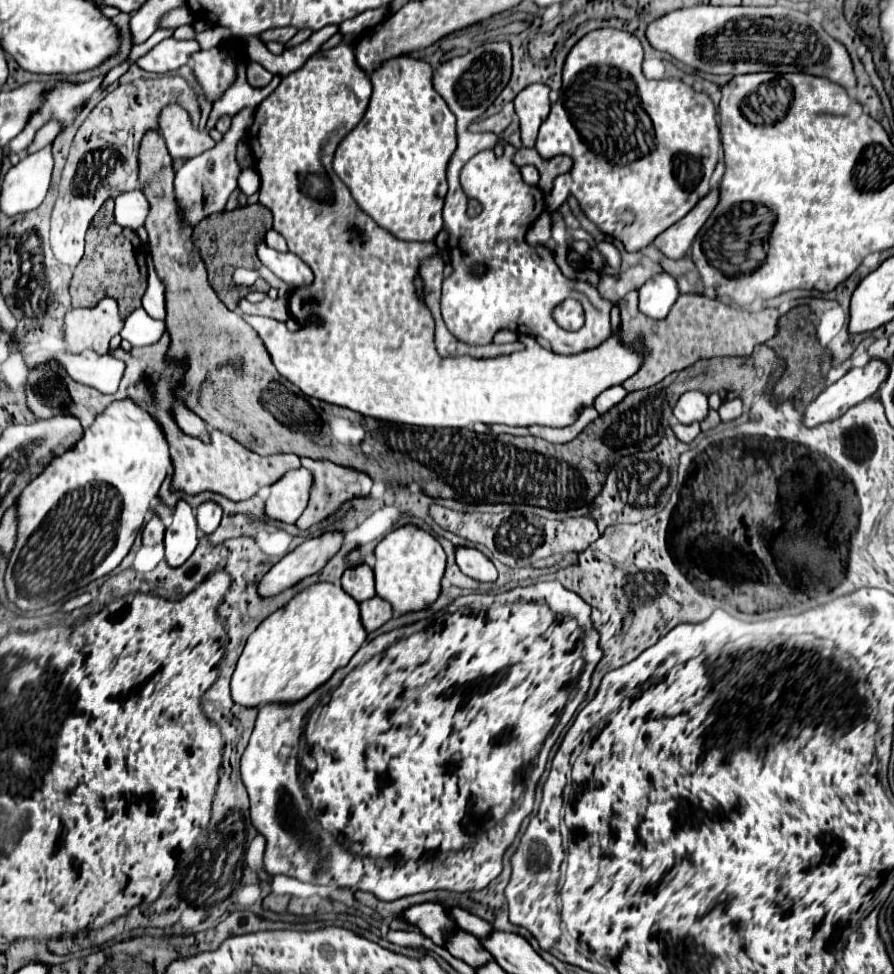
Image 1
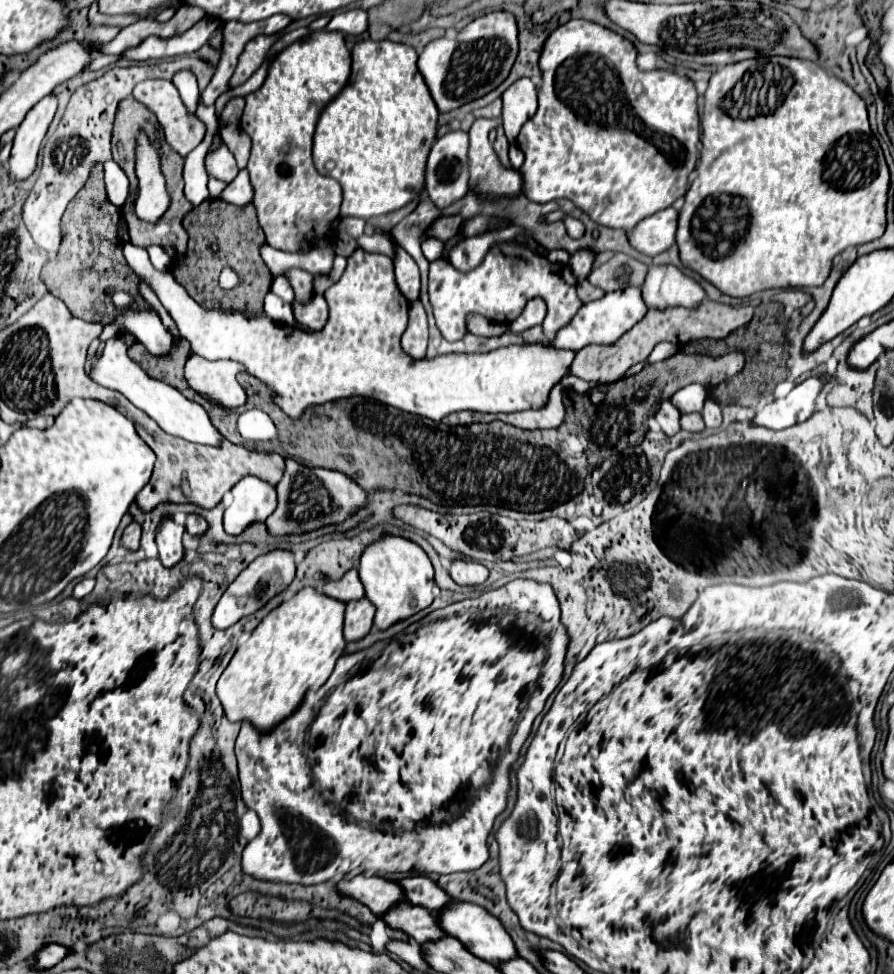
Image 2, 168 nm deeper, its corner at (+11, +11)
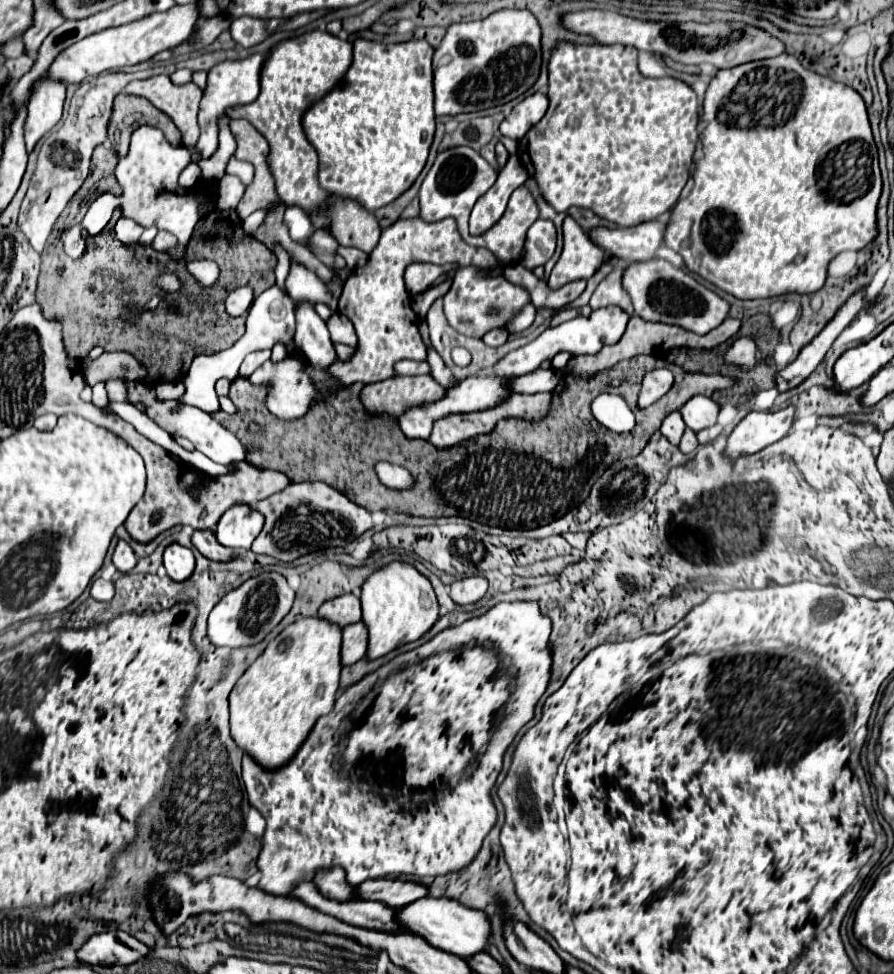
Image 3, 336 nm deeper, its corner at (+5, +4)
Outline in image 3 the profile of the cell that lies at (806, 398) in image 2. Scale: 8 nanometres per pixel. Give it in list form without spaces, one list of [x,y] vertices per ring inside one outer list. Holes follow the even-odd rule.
[[[788,405],[780,411],[752,411],[748,413],[738,427],[728,437],[726,455],[738,457],[738,455],[750,455],[766,445],[776,443],[782,439],[794,425],[794,413],[796,407]]]

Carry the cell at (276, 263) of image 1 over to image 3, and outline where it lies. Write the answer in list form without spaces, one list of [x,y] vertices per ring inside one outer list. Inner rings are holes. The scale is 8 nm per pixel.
[[[312,301],[296,303],[294,343],[300,347],[302,353],[306,353],[306,359],[310,361],[312,367],[326,369],[326,365],[330,365],[330,361],[336,359],[326,323],[316,313]]]

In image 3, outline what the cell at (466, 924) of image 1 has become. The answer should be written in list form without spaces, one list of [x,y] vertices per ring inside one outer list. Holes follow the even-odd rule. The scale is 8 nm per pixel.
[[[372,879],[358,885],[360,899],[366,901],[382,901],[392,909],[402,909],[412,901],[428,897],[428,887],[414,883],[414,881],[400,881],[400,879]]]

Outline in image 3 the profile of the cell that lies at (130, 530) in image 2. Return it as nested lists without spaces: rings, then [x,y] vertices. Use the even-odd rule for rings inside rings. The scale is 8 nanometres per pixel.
[[[118,541],[116,551],[114,551],[114,555],[112,555],[112,563],[116,565],[118,571],[128,573],[130,569],[134,569],[134,565],[138,563],[138,559],[136,559],[132,547],[130,547],[126,541]]]

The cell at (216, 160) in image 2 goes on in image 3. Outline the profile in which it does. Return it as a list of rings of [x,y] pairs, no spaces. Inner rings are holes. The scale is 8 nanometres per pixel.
[[[226,175],[220,181],[220,191],[218,191],[218,209],[236,209],[244,195],[244,185],[238,177]]]

